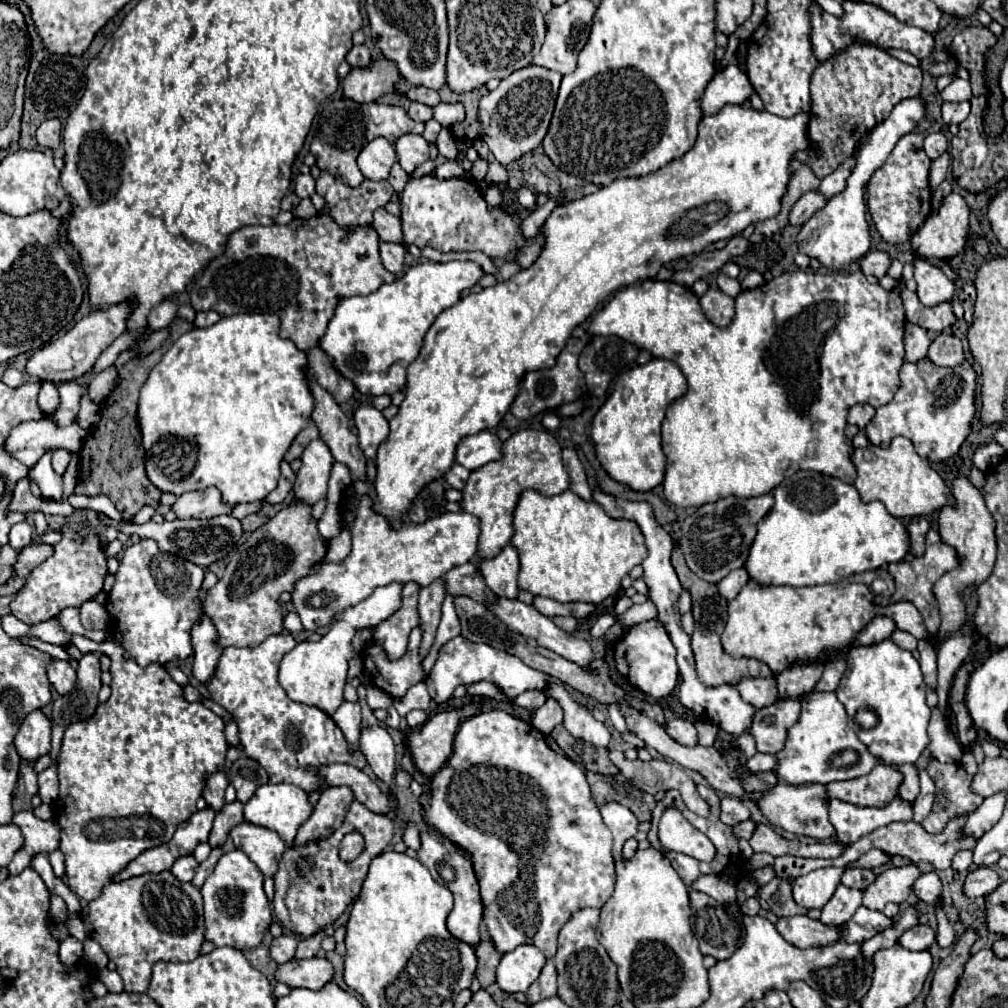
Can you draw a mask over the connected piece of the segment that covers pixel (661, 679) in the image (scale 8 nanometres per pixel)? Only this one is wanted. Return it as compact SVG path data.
M647 621L631 627L631 631L615 643L615 665L617 671L629 681L629 685L637 687L641 693L653 699L663 699L671 695L679 681L675 647L659 621Z

